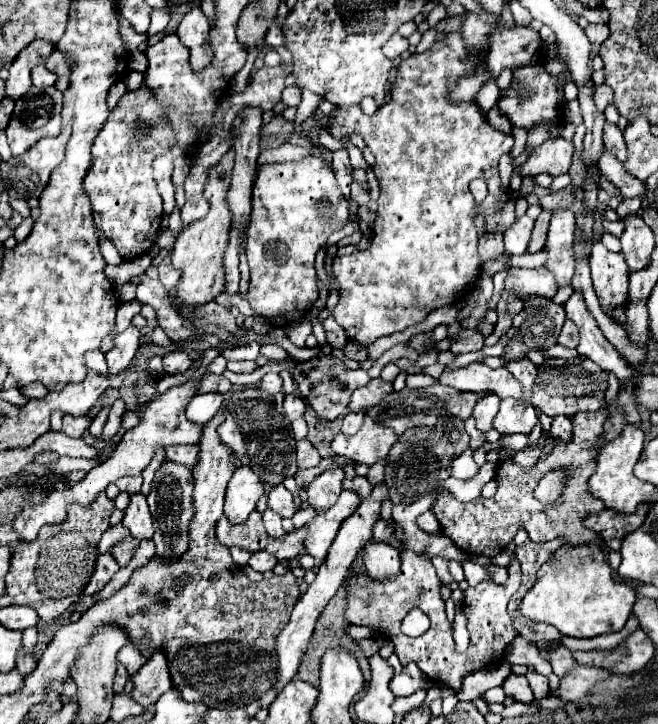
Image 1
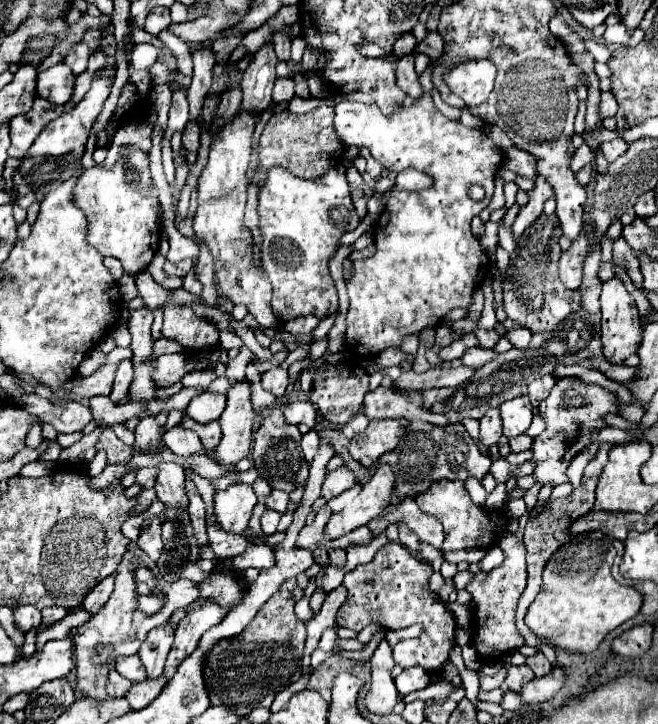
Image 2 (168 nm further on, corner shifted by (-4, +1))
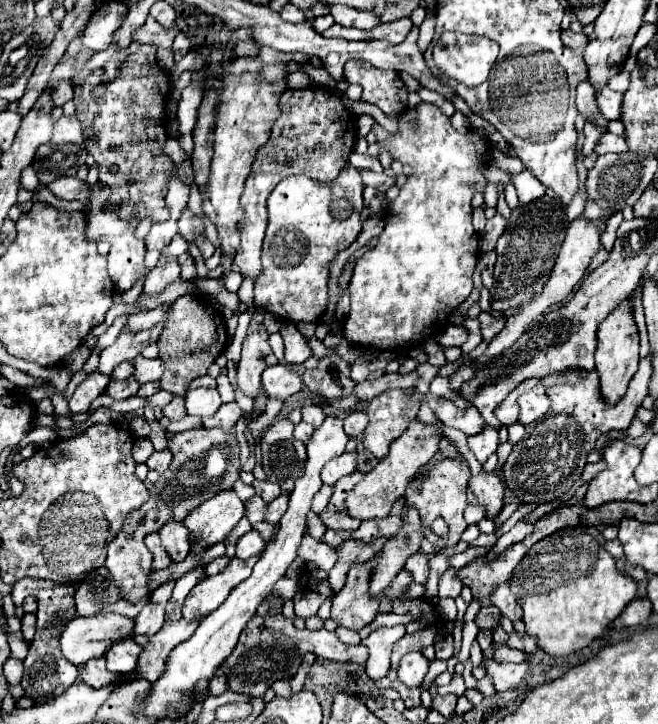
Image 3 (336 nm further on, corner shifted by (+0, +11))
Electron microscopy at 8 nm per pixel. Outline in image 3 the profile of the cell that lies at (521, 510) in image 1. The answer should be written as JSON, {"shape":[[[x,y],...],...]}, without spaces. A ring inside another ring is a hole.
{"shape":[[[443,459],[443,461],[437,461],[429,467],[429,477],[427,481],[421,485],[421,489],[413,489],[413,483],[409,485],[407,493],[405,493],[405,499],[409,505],[417,507],[419,509],[419,515],[421,515],[421,525],[423,525],[423,535],[437,547],[441,549],[449,549],[449,547],[455,547],[461,539],[461,533],[467,529],[467,523],[463,519],[463,509],[467,507],[467,481],[469,481],[469,467],[463,459]],[[435,517],[443,517],[447,527],[449,527],[449,533],[447,537],[435,537],[435,533],[431,531],[431,523]]]}

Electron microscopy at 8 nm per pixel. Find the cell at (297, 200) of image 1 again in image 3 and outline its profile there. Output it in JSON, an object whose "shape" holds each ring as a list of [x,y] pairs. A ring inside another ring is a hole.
{"shape":[[[347,165],[333,181],[333,185],[321,185],[305,175],[293,175],[281,181],[267,201],[269,209],[269,227],[263,243],[263,273],[255,281],[255,303],[263,305],[273,315],[285,319],[285,321],[321,321],[319,317],[327,311],[327,299],[329,299],[329,265],[333,263],[335,255],[343,249],[347,249],[357,235],[361,233],[363,221],[363,181],[361,173]]]}

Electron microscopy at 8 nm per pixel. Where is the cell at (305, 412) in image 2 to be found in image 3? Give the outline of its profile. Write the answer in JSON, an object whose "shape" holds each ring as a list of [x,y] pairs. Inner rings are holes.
{"shape":[[[303,405],[303,421],[305,423],[311,423],[317,429],[317,427],[321,427],[323,419],[325,419],[325,413],[319,405]]]}

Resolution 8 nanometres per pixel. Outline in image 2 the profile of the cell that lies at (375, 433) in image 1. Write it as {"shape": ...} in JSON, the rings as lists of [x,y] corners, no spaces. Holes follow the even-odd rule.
{"shape":[[[373,419],[367,429],[351,439],[349,453],[355,461],[369,467],[377,457],[393,451],[403,435],[403,427],[397,419]]]}

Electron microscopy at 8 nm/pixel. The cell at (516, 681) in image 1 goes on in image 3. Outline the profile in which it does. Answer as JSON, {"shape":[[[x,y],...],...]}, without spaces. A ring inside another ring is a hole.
{"shape":[[[493,643],[493,657],[497,663],[523,663],[525,653],[517,649],[509,649],[503,643]]]}

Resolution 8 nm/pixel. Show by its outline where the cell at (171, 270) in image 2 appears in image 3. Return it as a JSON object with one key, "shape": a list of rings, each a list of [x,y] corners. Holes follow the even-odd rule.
{"shape":[[[189,253],[179,256],[179,266],[181,268],[181,279],[190,280],[197,276],[195,260]]]}

